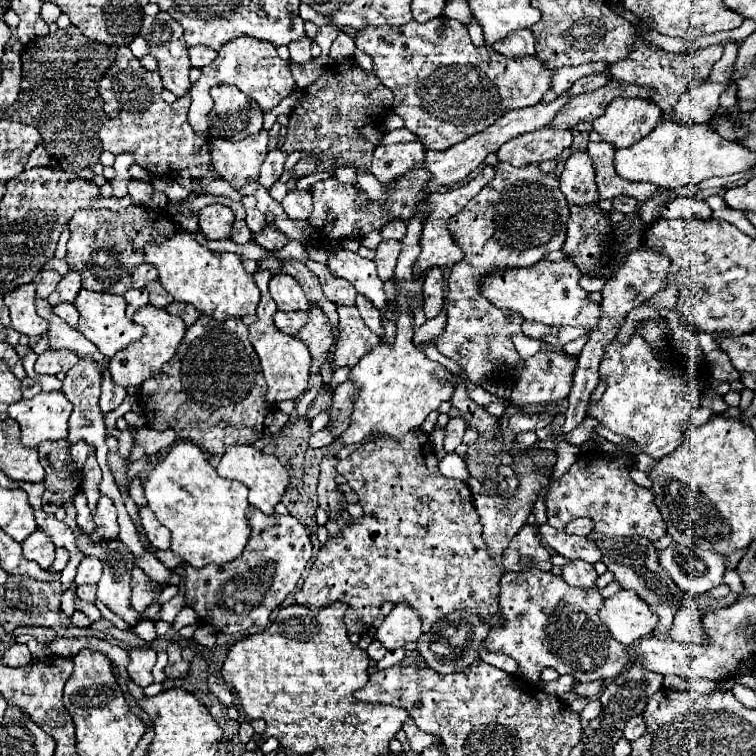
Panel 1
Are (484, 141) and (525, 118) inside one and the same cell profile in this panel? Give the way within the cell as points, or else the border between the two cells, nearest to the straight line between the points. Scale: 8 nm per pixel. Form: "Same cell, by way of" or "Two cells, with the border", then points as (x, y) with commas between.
Same cell, by way of (505, 131)

